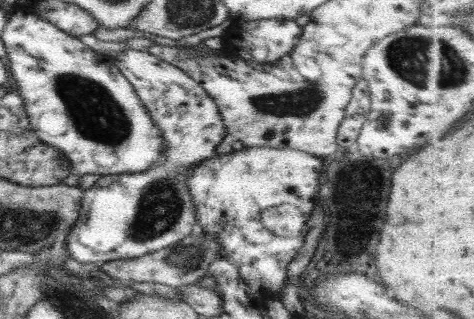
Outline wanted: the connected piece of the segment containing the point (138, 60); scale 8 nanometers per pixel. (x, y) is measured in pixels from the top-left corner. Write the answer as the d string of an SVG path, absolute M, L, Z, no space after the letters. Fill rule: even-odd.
M126 49L114 52L111 56L116 68L132 84L136 96L140 98L146 108L155 128L161 132L163 137L163 154L156 163L152 163L147 172L142 174L118 174L105 175L98 180L89 190L85 192L85 198L79 209L80 224L75 222L74 226L65 239L69 257L79 263L109 262L119 259L139 258L149 253L166 250L172 244L177 244L184 237L195 233L197 230L196 209L194 199L188 189L188 178L192 168L196 164L202 164L215 156L216 148L228 138L227 132L221 122L220 113L212 97L187 73L182 72L178 66L166 62L148 51ZM92 222L92 238L84 242L84 226Z

